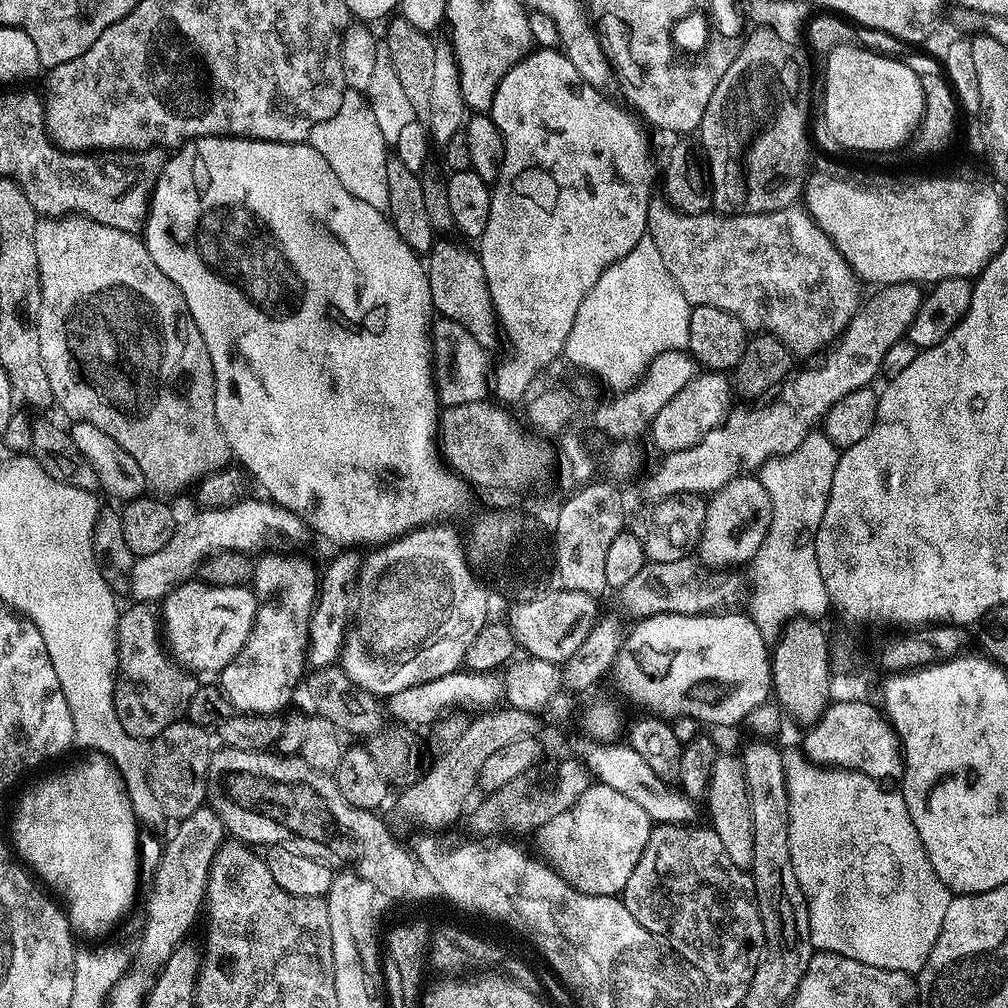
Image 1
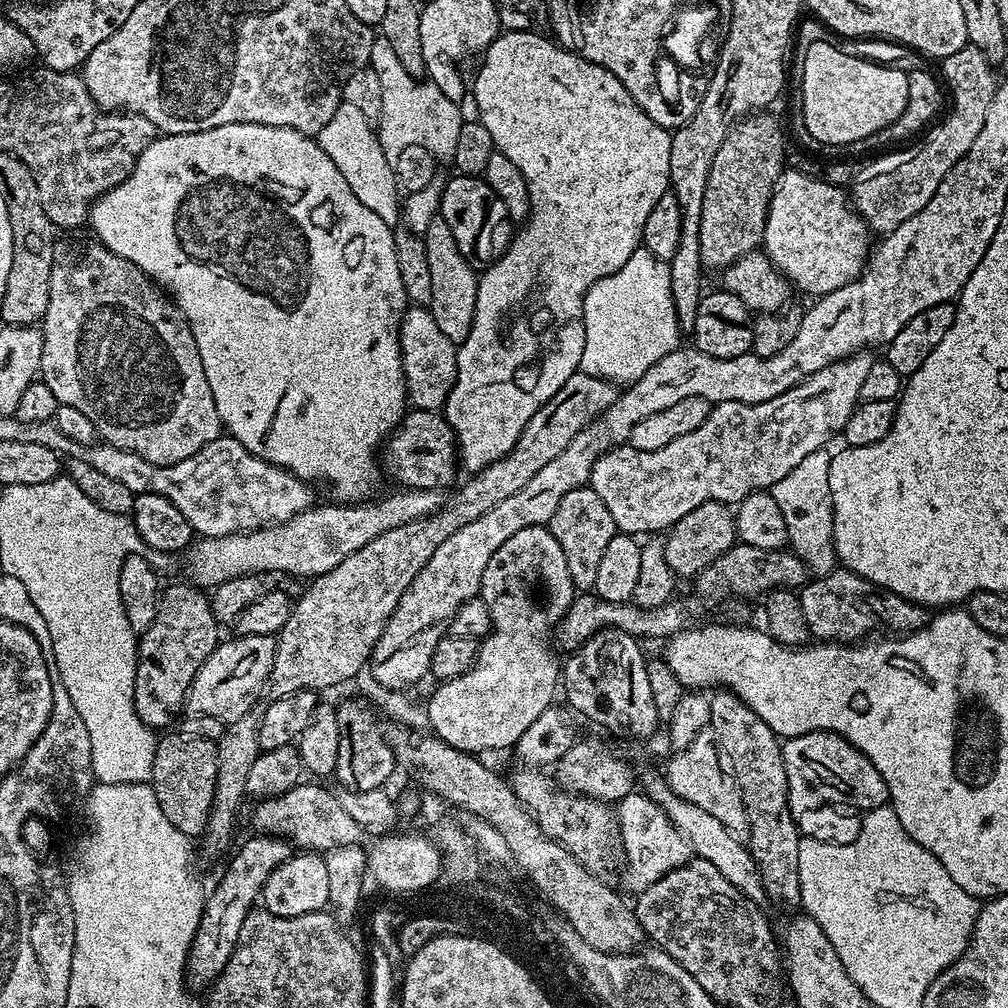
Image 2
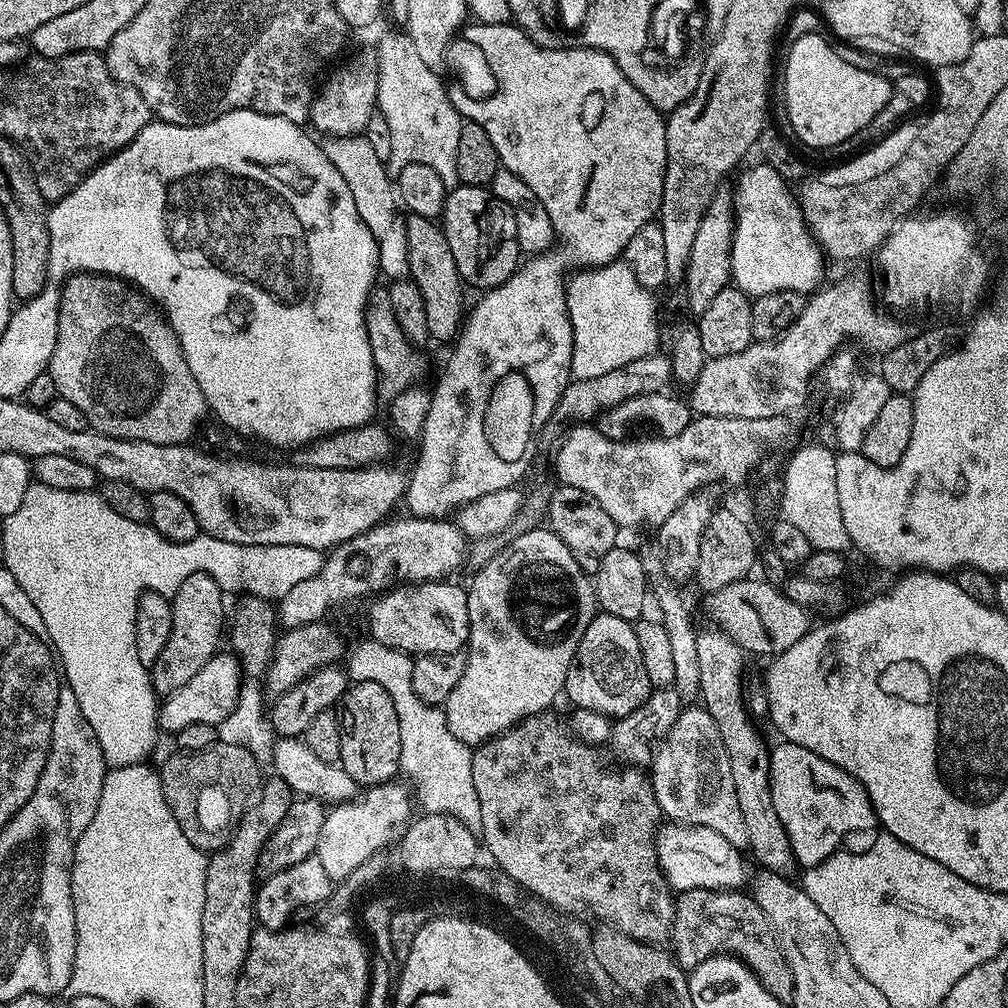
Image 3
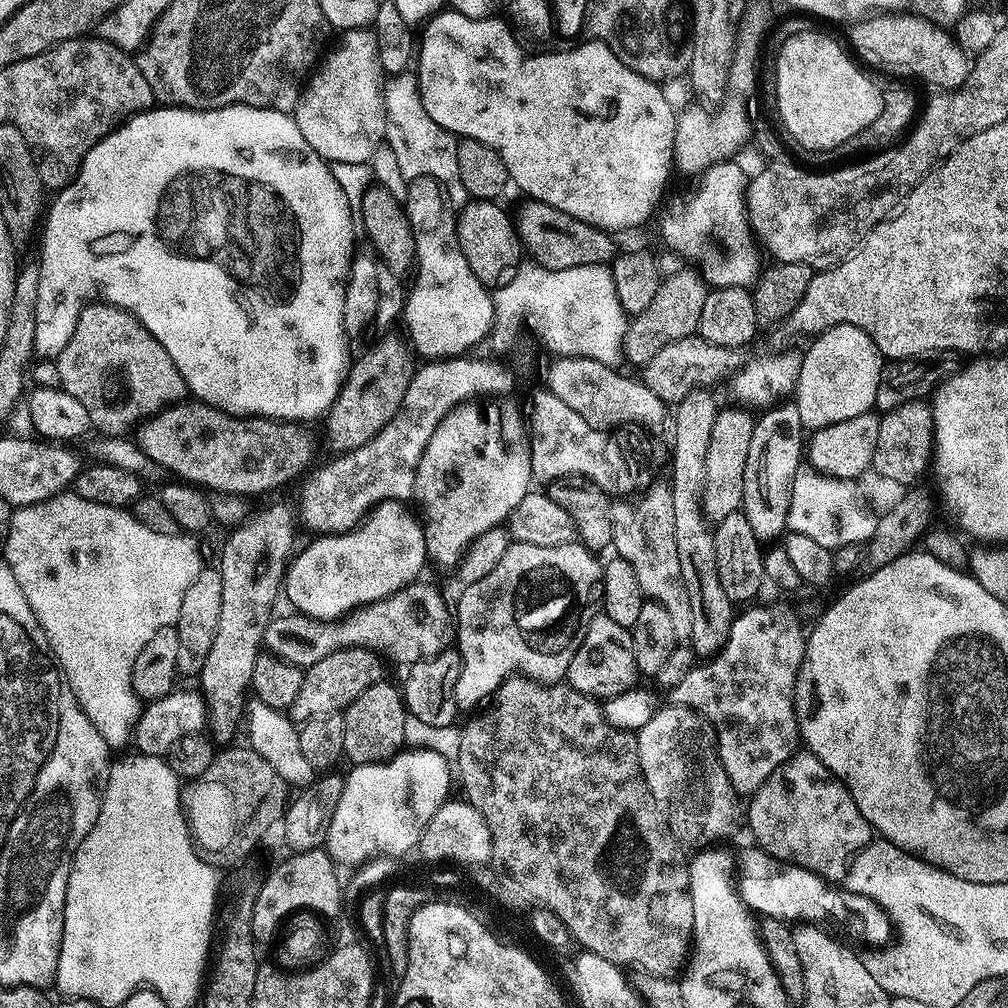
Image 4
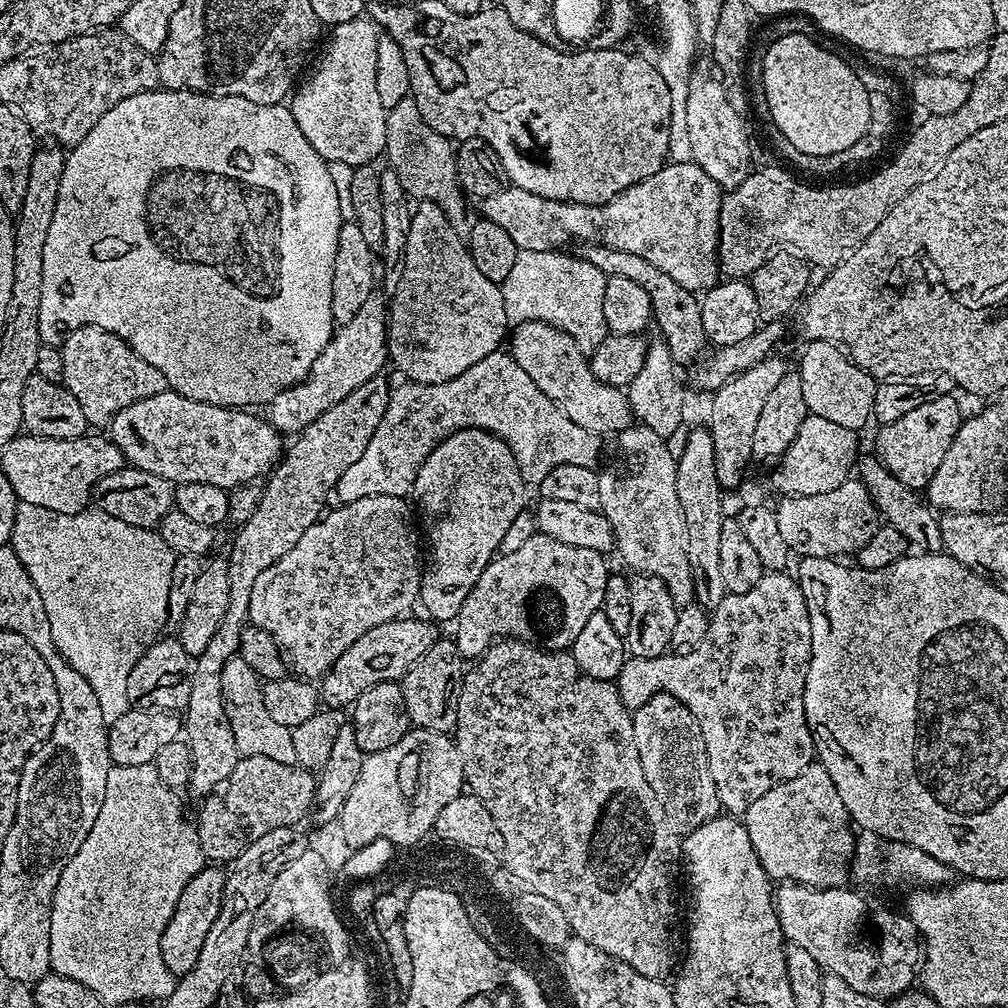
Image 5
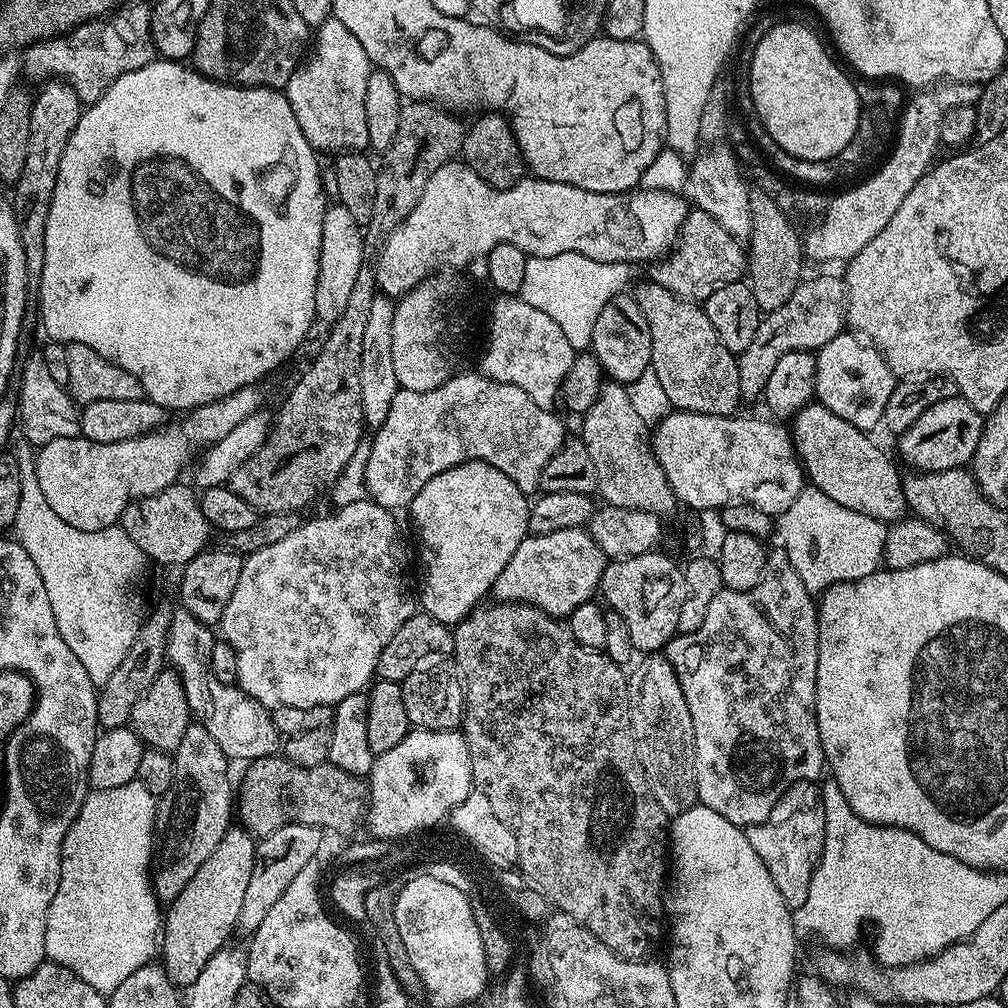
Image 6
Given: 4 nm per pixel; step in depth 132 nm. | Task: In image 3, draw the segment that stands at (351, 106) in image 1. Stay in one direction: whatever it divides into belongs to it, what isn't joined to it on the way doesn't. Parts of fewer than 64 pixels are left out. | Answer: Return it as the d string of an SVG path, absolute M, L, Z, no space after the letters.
M363 135L334 136L325 139L322 147L334 170L338 170L342 178L346 178L346 186L350 186L350 194L354 198L354 206L358 206L358 218L366 222L376 241L384 242L396 224L396 204L398 208L398 192L394 187L393 177L392 180L388 177L390 172L386 164L374 154L373 147Z

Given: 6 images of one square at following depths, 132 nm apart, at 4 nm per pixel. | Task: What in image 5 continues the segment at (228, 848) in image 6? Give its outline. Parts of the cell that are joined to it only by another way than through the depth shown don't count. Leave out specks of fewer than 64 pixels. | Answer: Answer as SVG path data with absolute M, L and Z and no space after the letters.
M206 866L194 876L182 890L182 895L163 931L159 942L159 949L162 950L162 960L166 968L173 976L179 978L193 969L194 963L201 954L202 945L206 942L207 931L211 923L218 918L221 909L221 902L224 898L224 880L226 877L223 869L218 870L216 866Z

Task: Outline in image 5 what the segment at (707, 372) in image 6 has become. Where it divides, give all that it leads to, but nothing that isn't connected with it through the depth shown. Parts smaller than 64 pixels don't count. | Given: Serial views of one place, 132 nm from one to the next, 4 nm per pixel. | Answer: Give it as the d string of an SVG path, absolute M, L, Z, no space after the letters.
M581 243L579 248L580 259L590 262L590 266L598 266L598 270L602 270L604 276L622 275L646 290L650 296L652 320L666 340L670 354L677 365L688 363L691 365L701 359L708 344L708 335L702 330L702 310L697 293L678 286L678 282L674 282L670 274L658 270L658 266L646 262L646 258L638 258L638 254L626 254L626 250L614 250L610 246L601 244Z

